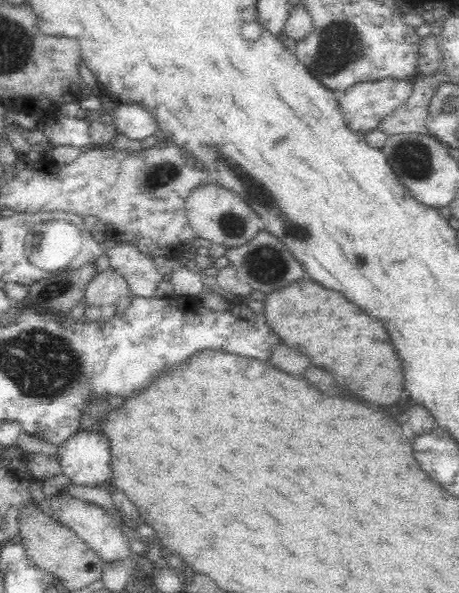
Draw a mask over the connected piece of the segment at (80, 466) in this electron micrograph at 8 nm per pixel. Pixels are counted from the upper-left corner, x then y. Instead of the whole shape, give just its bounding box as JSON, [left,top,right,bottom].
[59,430,115,488]

